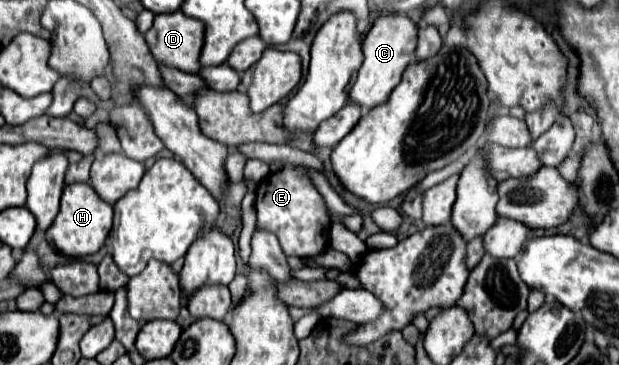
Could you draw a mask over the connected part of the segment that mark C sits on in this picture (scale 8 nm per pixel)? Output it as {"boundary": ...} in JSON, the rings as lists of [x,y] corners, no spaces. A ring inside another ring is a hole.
{"boundary":[[[380,17],[362,39],[364,63],[358,71],[358,79],[350,89],[350,101],[362,109],[374,109],[388,101],[392,89],[400,83],[404,69],[412,63],[416,49],[418,29],[408,17]]]}

